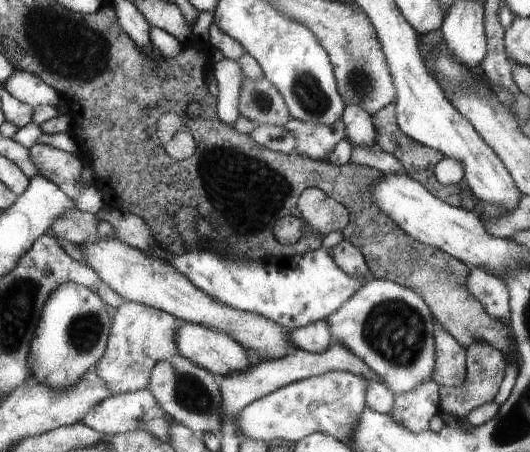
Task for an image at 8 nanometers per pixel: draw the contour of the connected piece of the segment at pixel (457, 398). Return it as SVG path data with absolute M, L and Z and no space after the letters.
M477 342L466 349L466 381L460 386L440 386L440 402L439 411L449 412L456 416L461 416L467 419L469 412L478 405L490 402L500 391L500 385L504 381L506 375L507 361L504 353L493 347L490 343Z

